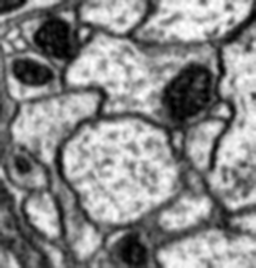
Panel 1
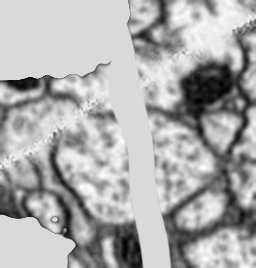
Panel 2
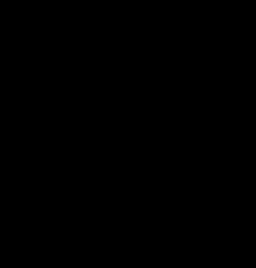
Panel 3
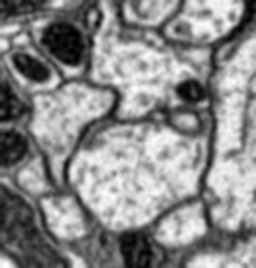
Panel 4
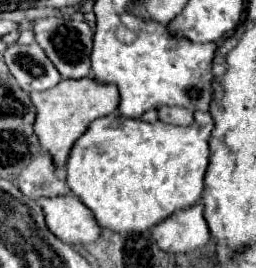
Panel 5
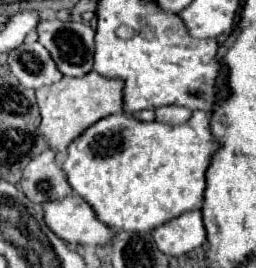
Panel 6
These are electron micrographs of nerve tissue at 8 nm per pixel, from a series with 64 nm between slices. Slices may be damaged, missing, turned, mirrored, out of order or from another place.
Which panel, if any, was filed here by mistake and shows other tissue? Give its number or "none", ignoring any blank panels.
none

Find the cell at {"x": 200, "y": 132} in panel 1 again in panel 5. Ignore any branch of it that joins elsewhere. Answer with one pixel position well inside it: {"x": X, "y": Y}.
{"x": 174, "y": 116}

